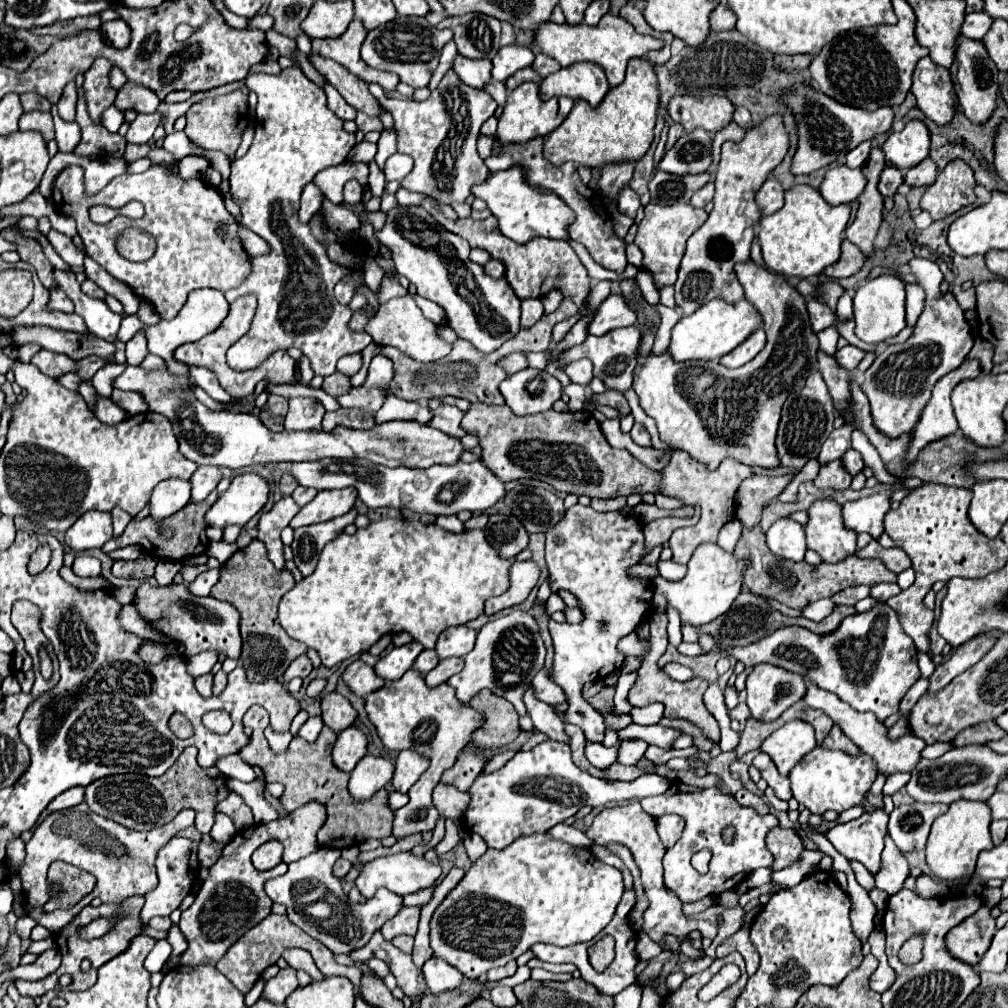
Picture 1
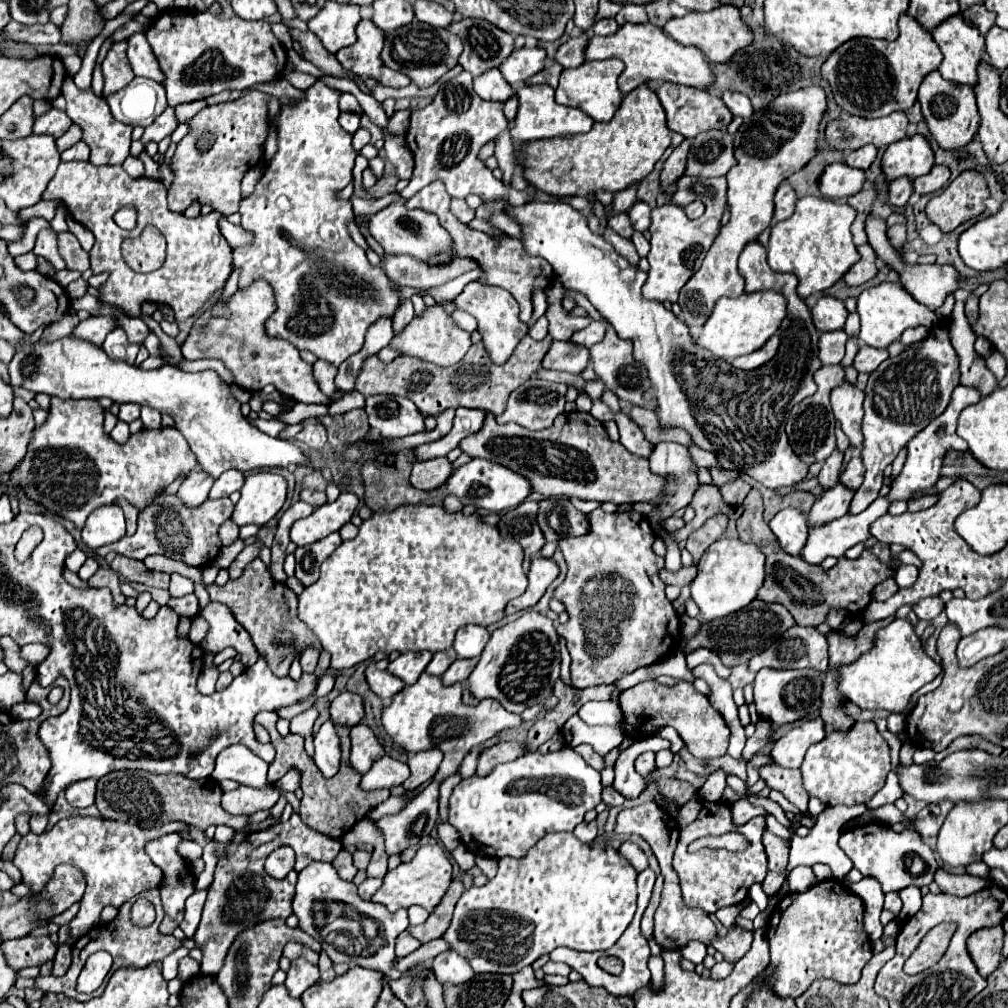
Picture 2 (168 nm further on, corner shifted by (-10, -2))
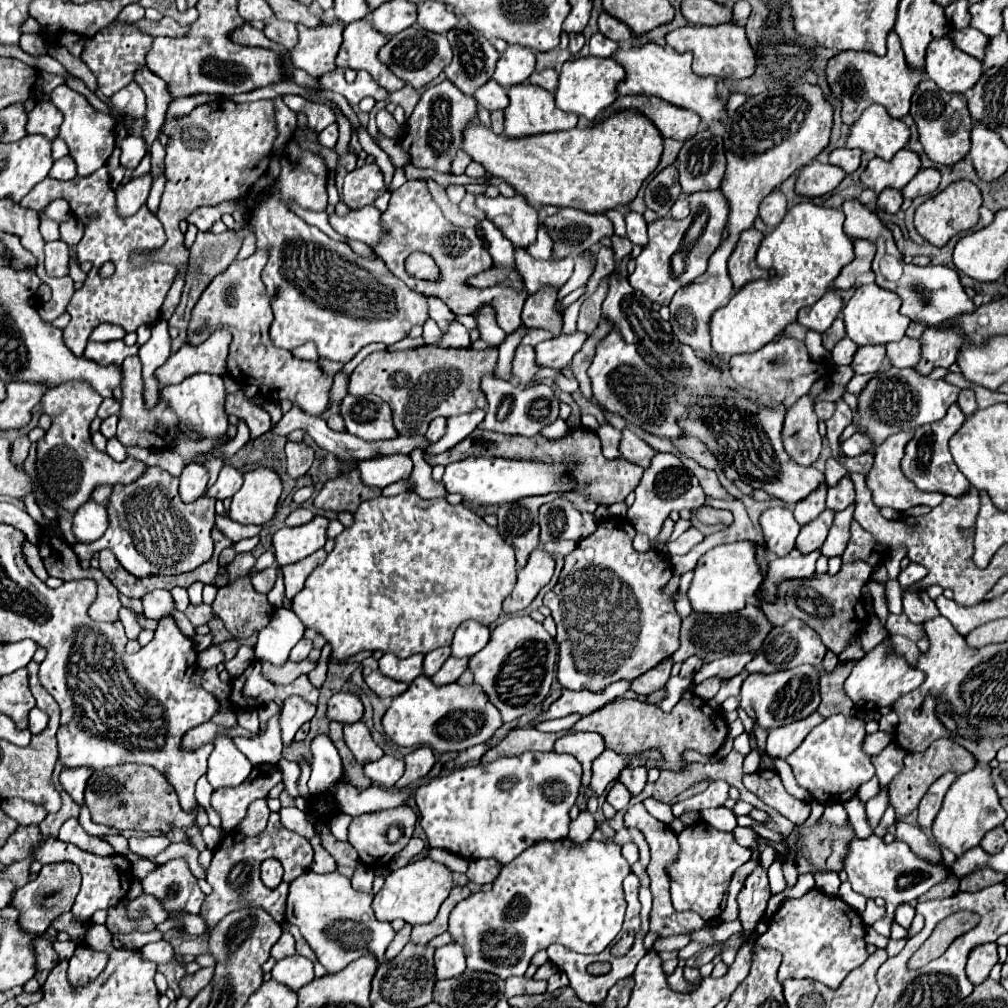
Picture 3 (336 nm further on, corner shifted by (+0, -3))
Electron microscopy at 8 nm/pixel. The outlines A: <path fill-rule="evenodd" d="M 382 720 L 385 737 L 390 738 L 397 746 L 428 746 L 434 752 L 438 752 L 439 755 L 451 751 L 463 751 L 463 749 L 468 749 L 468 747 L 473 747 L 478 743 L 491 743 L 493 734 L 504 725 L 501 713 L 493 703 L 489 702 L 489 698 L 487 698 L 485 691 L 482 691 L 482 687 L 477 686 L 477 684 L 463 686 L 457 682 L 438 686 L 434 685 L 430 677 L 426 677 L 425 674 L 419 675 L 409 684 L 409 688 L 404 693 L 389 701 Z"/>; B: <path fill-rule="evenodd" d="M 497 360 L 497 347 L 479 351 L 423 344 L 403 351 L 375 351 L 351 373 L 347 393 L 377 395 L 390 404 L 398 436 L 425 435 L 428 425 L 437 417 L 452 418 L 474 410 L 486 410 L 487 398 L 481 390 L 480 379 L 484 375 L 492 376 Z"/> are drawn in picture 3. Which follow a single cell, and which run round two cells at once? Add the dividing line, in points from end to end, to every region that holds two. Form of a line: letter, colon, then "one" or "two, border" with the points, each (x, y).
A: one
B: one

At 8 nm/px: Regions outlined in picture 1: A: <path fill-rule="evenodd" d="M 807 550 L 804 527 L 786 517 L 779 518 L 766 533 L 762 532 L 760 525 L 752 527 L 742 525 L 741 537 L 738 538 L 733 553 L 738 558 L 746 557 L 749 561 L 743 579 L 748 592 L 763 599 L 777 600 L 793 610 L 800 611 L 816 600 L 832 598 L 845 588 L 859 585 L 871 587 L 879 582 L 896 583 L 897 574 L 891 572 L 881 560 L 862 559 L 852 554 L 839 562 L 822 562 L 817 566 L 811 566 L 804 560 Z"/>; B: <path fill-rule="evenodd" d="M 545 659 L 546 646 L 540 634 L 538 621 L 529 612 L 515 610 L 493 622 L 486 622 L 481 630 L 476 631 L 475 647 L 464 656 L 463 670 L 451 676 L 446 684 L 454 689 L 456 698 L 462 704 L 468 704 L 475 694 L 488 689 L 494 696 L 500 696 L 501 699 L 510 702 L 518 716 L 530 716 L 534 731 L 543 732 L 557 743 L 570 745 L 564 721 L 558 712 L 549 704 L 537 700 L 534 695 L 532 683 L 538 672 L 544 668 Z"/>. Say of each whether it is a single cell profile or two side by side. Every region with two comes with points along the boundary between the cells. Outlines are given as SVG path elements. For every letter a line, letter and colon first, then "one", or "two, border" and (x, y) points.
A: two, border (766, 533), (766, 544), (775, 556), (793, 561), (803, 560)
B: two, border (531, 687), (523, 694), (523, 703), (527, 714)

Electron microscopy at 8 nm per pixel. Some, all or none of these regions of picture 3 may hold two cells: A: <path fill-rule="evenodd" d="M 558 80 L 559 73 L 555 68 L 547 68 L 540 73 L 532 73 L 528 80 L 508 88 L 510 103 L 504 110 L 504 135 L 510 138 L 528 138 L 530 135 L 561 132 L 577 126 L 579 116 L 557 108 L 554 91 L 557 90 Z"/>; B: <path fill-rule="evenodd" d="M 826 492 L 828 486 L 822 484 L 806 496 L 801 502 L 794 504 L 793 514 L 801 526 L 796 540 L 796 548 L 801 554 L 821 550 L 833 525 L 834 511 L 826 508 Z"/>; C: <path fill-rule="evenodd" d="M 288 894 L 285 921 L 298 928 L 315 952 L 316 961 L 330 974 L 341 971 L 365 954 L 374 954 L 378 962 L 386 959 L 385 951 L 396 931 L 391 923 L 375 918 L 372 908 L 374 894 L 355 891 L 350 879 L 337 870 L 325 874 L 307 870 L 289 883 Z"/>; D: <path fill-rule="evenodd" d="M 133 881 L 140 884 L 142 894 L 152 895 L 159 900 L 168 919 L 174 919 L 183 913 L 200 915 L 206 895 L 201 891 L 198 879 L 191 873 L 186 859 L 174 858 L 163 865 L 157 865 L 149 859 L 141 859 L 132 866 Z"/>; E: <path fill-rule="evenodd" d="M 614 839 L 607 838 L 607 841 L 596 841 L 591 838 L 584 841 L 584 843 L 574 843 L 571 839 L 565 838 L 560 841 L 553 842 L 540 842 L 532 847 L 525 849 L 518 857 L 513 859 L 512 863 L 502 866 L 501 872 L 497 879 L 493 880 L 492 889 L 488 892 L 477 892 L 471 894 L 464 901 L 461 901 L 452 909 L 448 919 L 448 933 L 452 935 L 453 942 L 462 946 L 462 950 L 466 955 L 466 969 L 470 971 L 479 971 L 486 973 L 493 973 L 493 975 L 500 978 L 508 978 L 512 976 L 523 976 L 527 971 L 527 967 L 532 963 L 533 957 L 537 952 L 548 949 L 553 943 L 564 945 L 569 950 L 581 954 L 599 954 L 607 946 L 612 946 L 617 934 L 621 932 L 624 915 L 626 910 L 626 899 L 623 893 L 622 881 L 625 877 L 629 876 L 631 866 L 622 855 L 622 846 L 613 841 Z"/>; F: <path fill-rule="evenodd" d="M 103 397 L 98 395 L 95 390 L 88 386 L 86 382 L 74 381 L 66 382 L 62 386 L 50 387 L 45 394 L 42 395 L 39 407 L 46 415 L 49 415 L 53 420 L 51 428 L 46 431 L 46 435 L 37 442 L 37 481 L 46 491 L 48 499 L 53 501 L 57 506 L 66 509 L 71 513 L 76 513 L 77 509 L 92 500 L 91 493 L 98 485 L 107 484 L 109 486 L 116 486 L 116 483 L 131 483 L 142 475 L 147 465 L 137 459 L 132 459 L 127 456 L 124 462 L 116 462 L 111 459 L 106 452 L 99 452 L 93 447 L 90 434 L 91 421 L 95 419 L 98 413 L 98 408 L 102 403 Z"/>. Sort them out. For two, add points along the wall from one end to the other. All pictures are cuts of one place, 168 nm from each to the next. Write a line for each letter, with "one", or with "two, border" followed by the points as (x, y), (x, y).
A: two, border (527, 81), (540, 86), (553, 93)
B: two, border (826, 508), (810, 522), (801, 526)
C: one
D: two, border (158, 865), (145, 876), (133, 876)
E: one
F: one

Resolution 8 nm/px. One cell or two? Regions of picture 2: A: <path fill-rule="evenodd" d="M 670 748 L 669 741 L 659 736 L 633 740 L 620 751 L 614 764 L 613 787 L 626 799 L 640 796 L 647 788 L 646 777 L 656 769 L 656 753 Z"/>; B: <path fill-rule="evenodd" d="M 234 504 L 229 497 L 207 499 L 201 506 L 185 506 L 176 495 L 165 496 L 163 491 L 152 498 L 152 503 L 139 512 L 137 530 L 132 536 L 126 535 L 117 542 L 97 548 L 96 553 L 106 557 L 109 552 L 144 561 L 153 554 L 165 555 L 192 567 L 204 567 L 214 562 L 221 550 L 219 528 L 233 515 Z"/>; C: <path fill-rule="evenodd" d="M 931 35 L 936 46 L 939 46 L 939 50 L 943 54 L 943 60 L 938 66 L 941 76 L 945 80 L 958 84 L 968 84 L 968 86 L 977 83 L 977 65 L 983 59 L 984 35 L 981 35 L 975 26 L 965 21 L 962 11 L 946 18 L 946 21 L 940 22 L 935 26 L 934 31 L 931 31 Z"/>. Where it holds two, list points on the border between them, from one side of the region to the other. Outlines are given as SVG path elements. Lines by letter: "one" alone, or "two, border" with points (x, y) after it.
A: two, border (656, 752), (652, 750), (644, 751), (633, 762), (636, 772), (640, 776), (645, 777)
B: one
C: one

